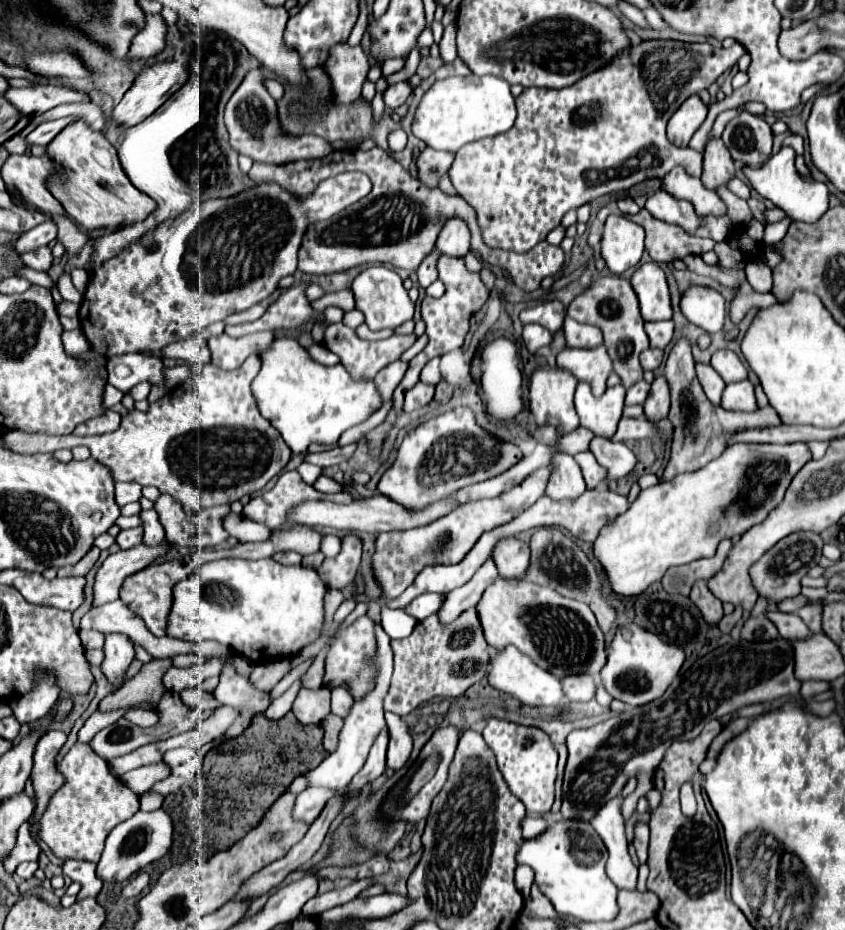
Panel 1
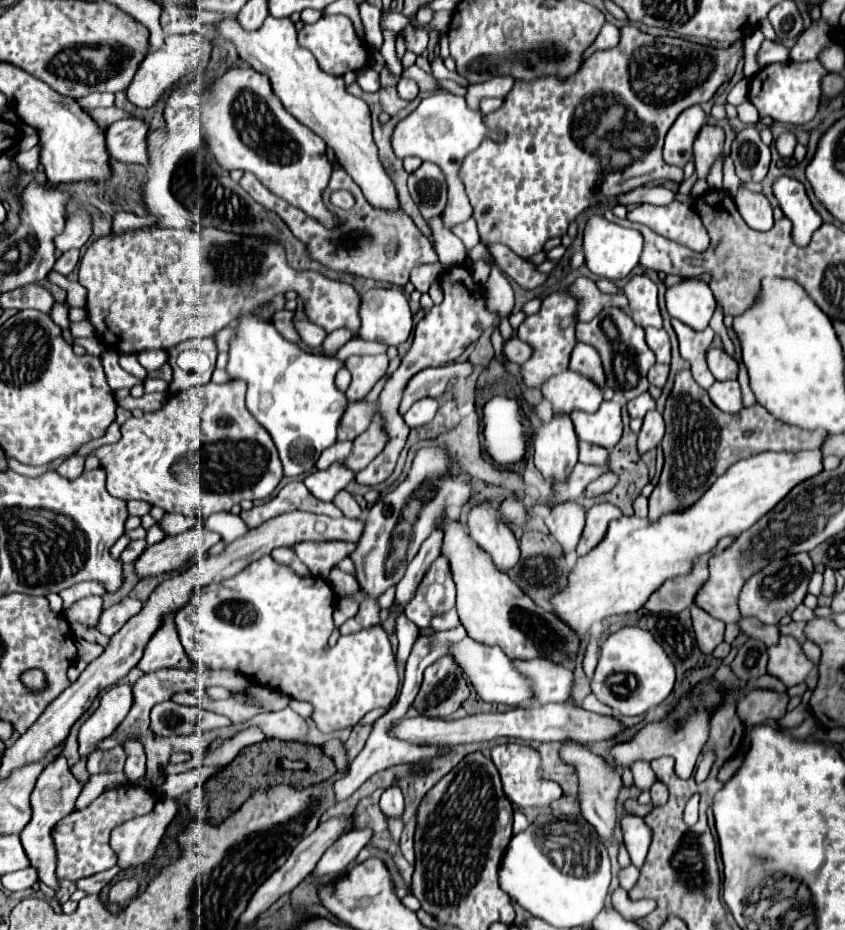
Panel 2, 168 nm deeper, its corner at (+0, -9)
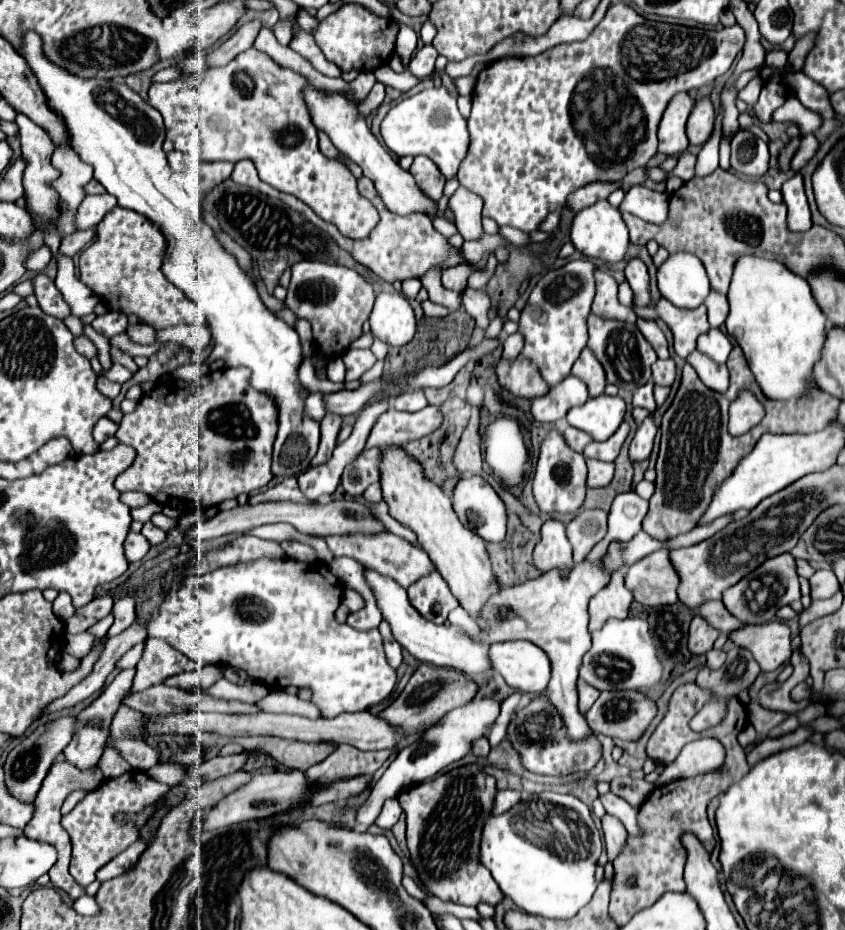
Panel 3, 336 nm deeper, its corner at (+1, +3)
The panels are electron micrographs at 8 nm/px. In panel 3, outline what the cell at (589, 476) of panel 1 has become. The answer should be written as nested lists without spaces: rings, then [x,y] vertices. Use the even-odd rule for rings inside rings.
[[[587,460],[587,468],[589,468],[587,488],[601,488],[613,480],[615,464],[601,462],[601,460]]]

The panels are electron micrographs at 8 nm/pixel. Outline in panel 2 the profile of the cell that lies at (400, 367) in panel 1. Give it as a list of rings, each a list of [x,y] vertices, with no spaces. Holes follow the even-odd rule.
[[[354,402],[348,404],[344,410],[344,416],[338,424],[338,438],[336,442],[344,442],[344,440],[354,440],[356,436],[360,436],[372,422],[372,416],[376,414],[378,404],[376,402]]]

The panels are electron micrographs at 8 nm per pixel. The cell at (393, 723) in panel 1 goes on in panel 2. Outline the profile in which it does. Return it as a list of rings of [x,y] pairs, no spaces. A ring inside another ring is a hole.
[[[392,786],[388,788],[382,798],[380,798],[380,810],[386,818],[402,818],[402,812],[404,812],[404,800],[402,800],[402,794],[400,794],[400,788]]]

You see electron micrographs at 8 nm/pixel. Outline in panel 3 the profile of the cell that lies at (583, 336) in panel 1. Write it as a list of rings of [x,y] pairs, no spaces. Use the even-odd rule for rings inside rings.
[[[585,348],[581,352],[581,356],[573,364],[573,370],[571,372],[589,386],[589,396],[603,394],[605,384],[607,384],[605,372],[603,372],[603,366],[599,364],[599,360],[593,356],[593,352],[589,348]]]

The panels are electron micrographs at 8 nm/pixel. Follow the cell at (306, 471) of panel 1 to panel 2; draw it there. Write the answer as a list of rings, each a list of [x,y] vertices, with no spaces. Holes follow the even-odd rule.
[[[336,460],[328,470],[316,470],[304,478],[304,486],[322,502],[332,502],[334,496],[352,482],[356,472],[346,468],[342,460]]]

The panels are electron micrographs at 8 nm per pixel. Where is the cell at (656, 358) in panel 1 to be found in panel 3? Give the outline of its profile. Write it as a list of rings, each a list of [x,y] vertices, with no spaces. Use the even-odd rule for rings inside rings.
[[[671,358],[669,360],[657,360],[653,364],[653,380],[655,380],[655,384],[671,386],[675,380],[675,362]]]

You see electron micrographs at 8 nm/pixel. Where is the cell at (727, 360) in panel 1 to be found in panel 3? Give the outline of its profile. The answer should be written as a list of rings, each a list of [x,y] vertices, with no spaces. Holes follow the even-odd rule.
[[[711,328],[707,334],[699,336],[697,350],[701,350],[705,356],[715,360],[717,364],[725,364],[729,358],[729,352],[733,350],[733,344],[727,338],[727,334],[723,334],[719,328]]]

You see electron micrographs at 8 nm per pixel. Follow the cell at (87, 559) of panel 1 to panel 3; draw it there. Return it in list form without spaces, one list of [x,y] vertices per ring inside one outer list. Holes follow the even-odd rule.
[[[59,592],[59,596],[57,596],[55,602],[53,602],[53,612],[55,612],[57,616],[61,616],[63,620],[67,620],[67,618],[73,616],[75,608],[73,608],[73,604],[71,604],[71,596],[69,596],[67,592]]]

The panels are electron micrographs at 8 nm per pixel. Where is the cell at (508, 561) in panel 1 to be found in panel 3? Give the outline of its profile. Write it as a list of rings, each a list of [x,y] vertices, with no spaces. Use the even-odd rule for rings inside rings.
[[[481,476],[461,478],[455,486],[453,508],[463,526],[487,542],[501,542],[507,536],[507,512],[499,494]]]

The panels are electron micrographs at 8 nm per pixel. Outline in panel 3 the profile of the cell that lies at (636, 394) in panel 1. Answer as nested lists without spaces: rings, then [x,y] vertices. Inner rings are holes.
[[[653,382],[637,388],[637,392],[633,396],[633,406],[641,406],[641,408],[647,408],[649,412],[655,412],[657,404],[655,404],[655,398],[653,398]]]

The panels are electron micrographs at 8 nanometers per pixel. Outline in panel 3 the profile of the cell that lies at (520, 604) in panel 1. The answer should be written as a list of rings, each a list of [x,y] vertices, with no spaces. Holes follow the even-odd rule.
[[[389,448],[389,452],[383,452],[381,486],[383,500],[389,504],[389,514],[417,534],[421,548],[429,554],[443,580],[449,584],[461,608],[471,618],[477,618],[489,596],[501,590],[501,582],[493,576],[491,560],[485,548],[487,542],[459,522],[453,510],[453,500],[445,496],[441,486],[429,482],[423,476],[419,462],[409,458],[401,448]]]

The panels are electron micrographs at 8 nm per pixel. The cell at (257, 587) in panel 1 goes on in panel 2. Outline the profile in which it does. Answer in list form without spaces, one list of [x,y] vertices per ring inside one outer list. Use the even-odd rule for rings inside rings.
[[[262,556],[236,576],[198,588],[190,596],[190,604],[186,604],[182,612],[176,612],[174,624],[186,656],[196,666],[206,666],[210,670],[234,670],[256,684],[284,692],[290,698],[310,702],[314,708],[310,716],[312,722],[320,732],[330,734],[340,728],[356,726],[370,710],[390,706],[396,700],[400,686],[394,652],[381,625],[364,629],[358,634],[342,635],[332,648],[328,646],[328,638],[334,630],[334,604],[334,590],[324,578],[302,578],[292,568],[278,564],[272,556]]]

